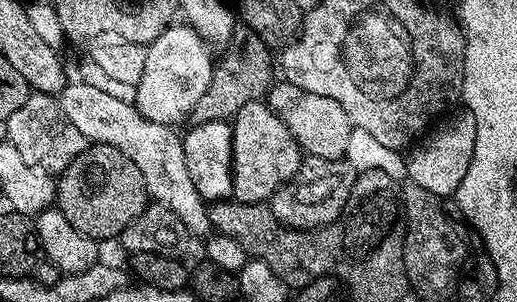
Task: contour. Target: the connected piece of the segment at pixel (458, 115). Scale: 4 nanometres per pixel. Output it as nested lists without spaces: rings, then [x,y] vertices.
[[[468,110],[460,111],[450,111],[408,149],[409,161],[405,164],[409,171],[408,179],[442,198],[452,197],[456,193],[459,182],[463,182],[463,174],[467,174],[467,166],[471,166],[471,154],[475,150],[475,114]]]

